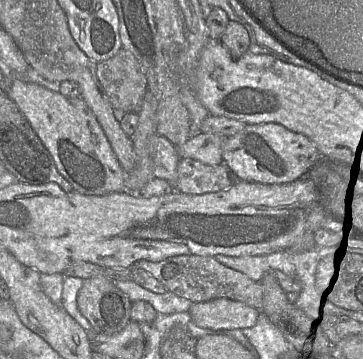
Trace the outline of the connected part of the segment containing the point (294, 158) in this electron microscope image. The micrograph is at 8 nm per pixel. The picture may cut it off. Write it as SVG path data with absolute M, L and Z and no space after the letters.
M277 123L247 124L240 132L228 137L223 146L223 163L236 180L266 184L289 183L308 176L308 171L314 169L315 161L321 157L318 148L308 137Z

